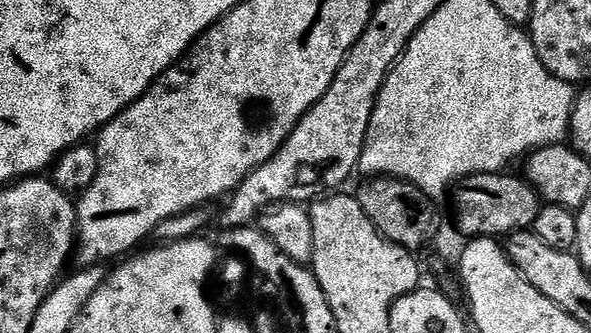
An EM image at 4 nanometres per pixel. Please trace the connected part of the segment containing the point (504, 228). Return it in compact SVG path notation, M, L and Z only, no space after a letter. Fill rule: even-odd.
M499 173L497 175L470 175L453 188L454 223L458 231L470 239L483 237L505 237L516 231L533 228L540 196L525 178L518 179L514 173Z

